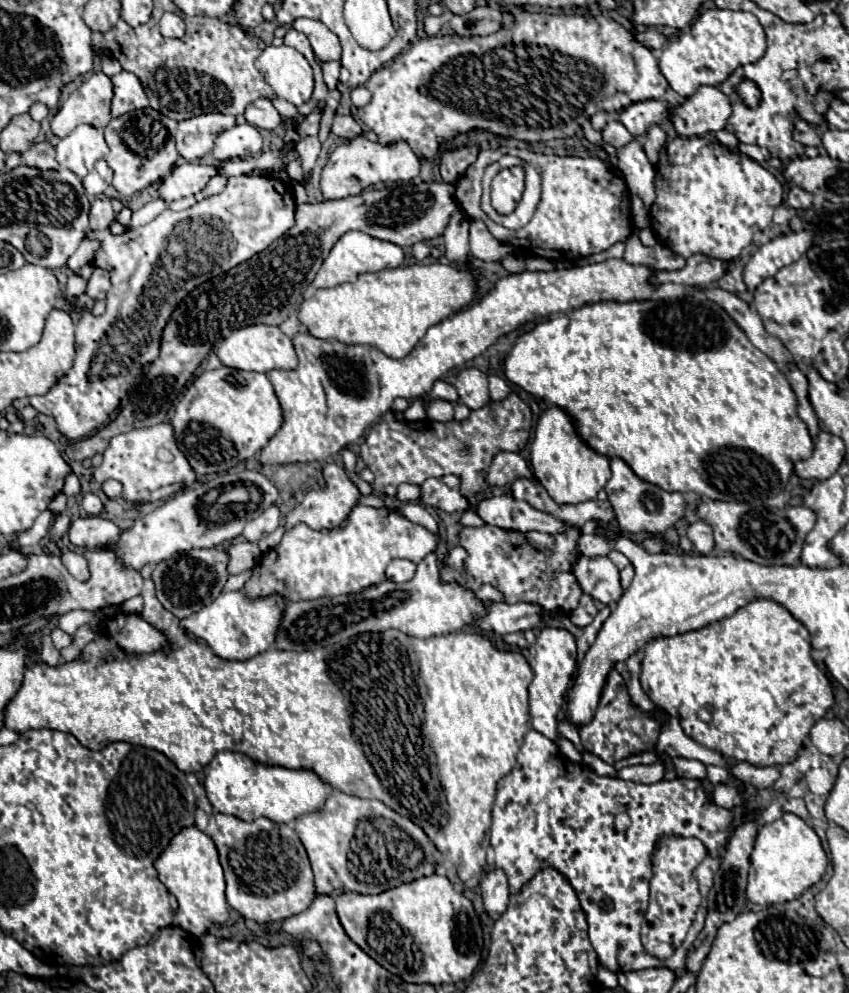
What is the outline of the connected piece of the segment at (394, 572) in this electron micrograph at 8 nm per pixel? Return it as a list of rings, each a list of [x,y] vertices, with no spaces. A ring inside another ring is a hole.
[[[393,560],[389,566],[387,566],[387,578],[393,580],[393,582],[407,582],[413,578],[415,574],[415,564],[409,562],[409,560]]]

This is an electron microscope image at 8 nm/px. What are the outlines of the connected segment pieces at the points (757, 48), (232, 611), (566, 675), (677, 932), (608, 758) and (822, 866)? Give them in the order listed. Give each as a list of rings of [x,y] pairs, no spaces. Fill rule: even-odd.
[[[711,8],[705,10],[699,20],[691,26],[689,34],[681,34],[677,40],[663,48],[659,58],[659,70],[669,82],[669,86],[683,98],[693,96],[699,86],[719,86],[733,74],[735,68],[757,62],[767,50],[765,30],[751,12],[733,12]]]
[[[237,590],[237,592],[223,592],[201,612],[185,618],[183,624],[191,634],[203,638],[217,656],[225,660],[249,660],[269,650],[275,644],[283,612],[285,612],[285,600],[277,594],[251,600],[241,590]]]
[[[543,628],[539,632],[539,638],[535,642],[535,678],[529,686],[529,716],[531,716],[531,726],[553,740],[561,754],[571,760],[571,762],[581,762],[581,752],[567,740],[557,734],[557,712],[561,712],[561,704],[565,700],[565,692],[569,690],[569,682],[575,670],[575,638],[567,630],[557,630],[557,628]]]
[[[663,836],[657,842],[657,848],[651,856],[653,878],[651,878],[651,898],[649,908],[645,912],[645,920],[641,924],[641,942],[645,950],[659,958],[667,960],[685,940],[687,930],[695,918],[695,912],[701,902],[699,884],[693,876],[697,864],[703,862],[707,850],[701,840],[697,838],[683,838],[683,836]]]
[[[611,670],[605,682],[605,688],[601,692],[597,712],[593,720],[585,724],[585,728],[579,728],[579,736],[581,736],[583,748],[589,748],[589,752],[593,752],[595,756],[601,756],[601,760],[605,760],[607,764],[615,764],[633,754],[653,750],[657,744],[659,728],[661,728],[659,720],[649,718],[647,714],[643,714],[639,708],[631,704],[631,698],[627,694],[621,674],[617,670]]]
[[[785,812],[779,820],[771,824],[763,824],[757,838],[755,848],[751,854],[751,868],[749,868],[749,884],[747,884],[747,898],[755,904],[785,904],[803,896],[803,892],[817,884],[825,870],[827,870],[827,854],[821,846],[819,836],[813,828],[803,822],[799,816]]]

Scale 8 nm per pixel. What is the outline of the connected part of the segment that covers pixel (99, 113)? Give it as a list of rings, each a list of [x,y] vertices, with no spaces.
[[[103,72],[91,74],[91,78],[87,78],[73,94],[69,94],[59,112],[51,118],[51,132],[63,138],[79,124],[105,128],[111,120],[111,96],[111,80]]]

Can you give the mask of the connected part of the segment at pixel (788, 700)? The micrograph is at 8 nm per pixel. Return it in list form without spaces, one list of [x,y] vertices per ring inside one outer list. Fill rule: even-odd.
[[[753,600],[747,606],[739,608],[733,616],[713,622],[701,630],[651,640],[645,646],[641,668],[641,686],[645,694],[661,710],[677,716],[681,728],[689,738],[715,752],[725,754],[731,760],[749,762],[753,766],[793,762],[811,726],[821,720],[833,706],[831,684],[811,660],[811,636],[807,628],[775,600]],[[701,708],[707,708],[711,712],[711,722],[701,722],[697,718],[697,712]]]

